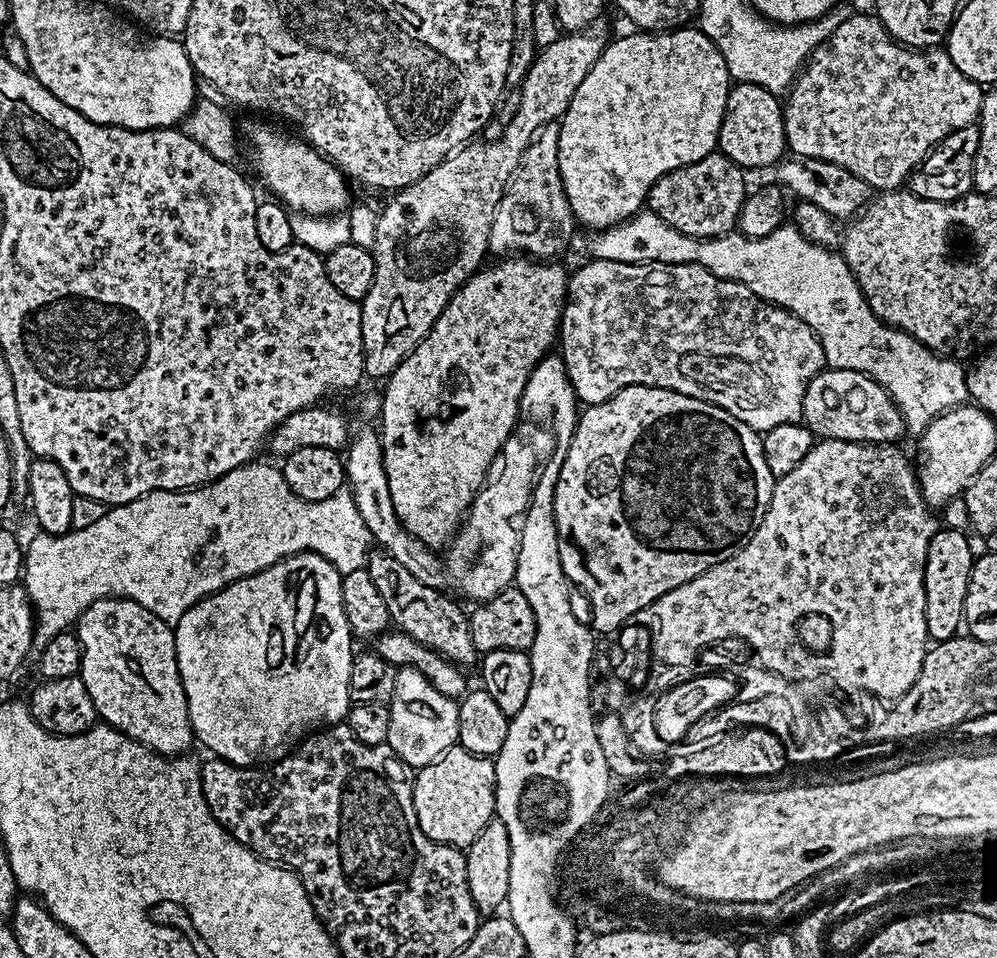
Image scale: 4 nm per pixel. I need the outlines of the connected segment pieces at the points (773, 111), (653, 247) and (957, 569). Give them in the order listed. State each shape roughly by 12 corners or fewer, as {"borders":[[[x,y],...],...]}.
{"borders":[[[736,84],[718,148],[742,170],[786,152],[777,93]],[[641,210],[597,260],[697,264],[802,318],[909,433],[969,399],[961,361],[881,322],[794,226],[682,234]],[[933,531],[924,567],[926,630],[961,631],[974,559],[963,531]]]}

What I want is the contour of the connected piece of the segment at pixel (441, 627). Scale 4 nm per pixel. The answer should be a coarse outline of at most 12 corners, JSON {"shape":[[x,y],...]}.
{"shape":[[383,550],[366,567],[392,624],[440,653],[469,615]]}

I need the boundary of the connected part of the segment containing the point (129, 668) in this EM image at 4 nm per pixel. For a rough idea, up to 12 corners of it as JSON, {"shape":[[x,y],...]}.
{"shape":[[97,598],[76,621],[97,717],[159,756],[194,737],[173,625]]}

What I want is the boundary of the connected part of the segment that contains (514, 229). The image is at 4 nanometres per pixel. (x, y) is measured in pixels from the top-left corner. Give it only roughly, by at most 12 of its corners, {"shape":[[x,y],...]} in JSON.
{"shape":[[559,123],[508,181],[489,253],[548,262],[574,221],[558,170]]}

